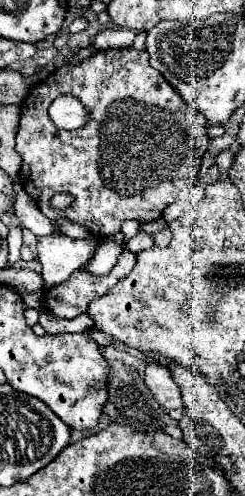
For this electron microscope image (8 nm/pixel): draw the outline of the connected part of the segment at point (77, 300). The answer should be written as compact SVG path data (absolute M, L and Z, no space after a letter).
M124 249L112 271L106 275L92 275L86 269L78 269L76 273L70 275L68 281L46 291L44 305L48 313L56 317L74 319L88 311L88 303L92 299L106 295L120 279L124 279L134 265L136 253Z

